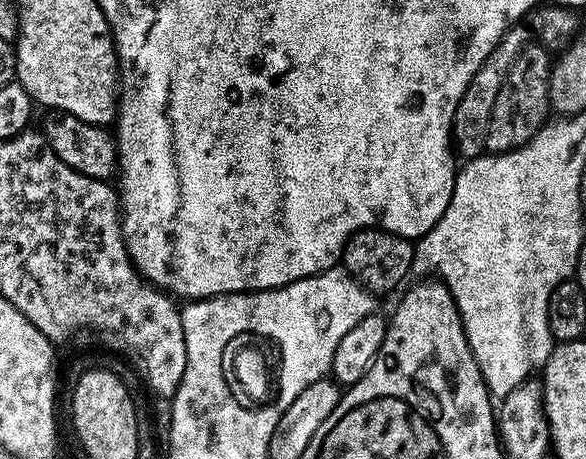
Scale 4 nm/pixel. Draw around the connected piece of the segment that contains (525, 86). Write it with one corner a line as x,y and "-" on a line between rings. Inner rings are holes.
527,44
510,64
506,74
506,82
502,91
496,96
496,104
492,104
490,125
486,132
485,149
492,154
503,154
527,146
552,114
550,105
550,71
552,54
541,44

